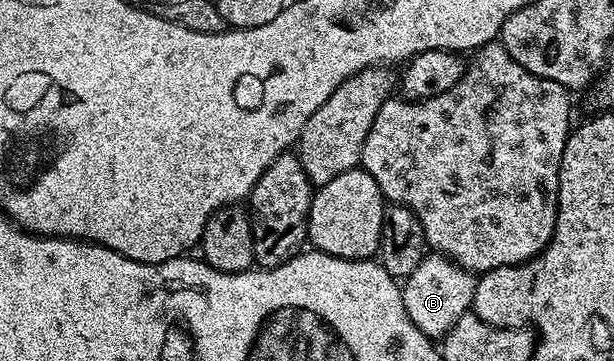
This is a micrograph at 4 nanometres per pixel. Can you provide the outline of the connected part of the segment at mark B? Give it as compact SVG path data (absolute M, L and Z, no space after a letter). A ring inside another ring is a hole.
M435 252L425 253L423 260L402 282L402 300L410 320L427 338L439 340L462 315L469 313L472 293L477 275L471 270L462 270L451 258Z

